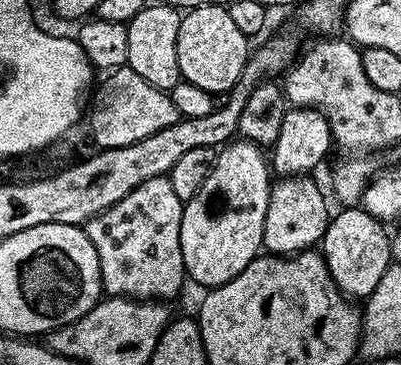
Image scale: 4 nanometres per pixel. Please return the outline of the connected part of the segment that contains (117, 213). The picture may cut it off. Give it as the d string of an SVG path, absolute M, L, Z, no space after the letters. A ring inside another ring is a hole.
M169 177L153 178L140 188L128 192L124 200L112 204L104 212L100 212L85 223L84 229L88 240L92 240L92 248L96 248L96 256L100 260L100 276L102 289L110 296L125 296L135 300L171 300L182 290L182 282L187 281L184 268L184 256L180 252L180 220L183 203L176 192L172 192Z

